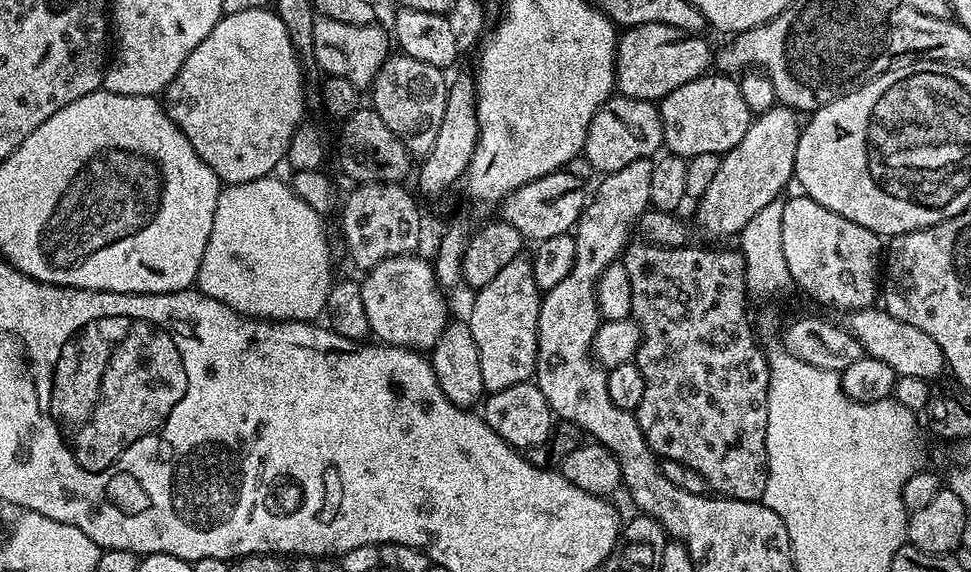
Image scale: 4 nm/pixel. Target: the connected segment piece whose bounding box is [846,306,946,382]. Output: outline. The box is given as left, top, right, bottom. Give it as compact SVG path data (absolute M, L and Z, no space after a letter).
M880 306L857 308L847 319L847 327L856 336L863 351L869 356L884 360L886 366L896 371L897 376L922 378L932 382L935 381L935 376L945 375L944 355L938 342L934 342L930 334L918 330L918 326L910 326L910 322L902 322L894 318Z

